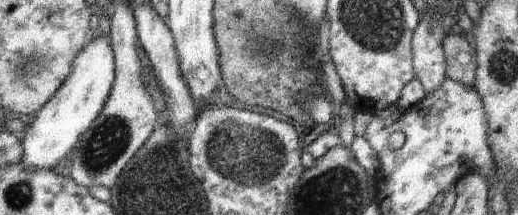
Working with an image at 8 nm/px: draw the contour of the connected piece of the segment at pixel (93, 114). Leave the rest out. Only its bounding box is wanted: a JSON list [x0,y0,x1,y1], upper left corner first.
[21,36,117,171]

